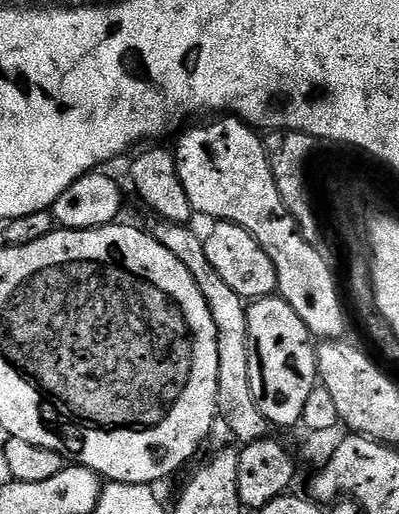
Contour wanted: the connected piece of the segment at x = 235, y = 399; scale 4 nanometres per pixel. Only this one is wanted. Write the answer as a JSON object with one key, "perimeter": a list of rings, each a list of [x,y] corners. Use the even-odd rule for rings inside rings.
{"perimeter":[[[159,223],[153,229],[160,243],[185,267],[189,267],[189,275],[201,287],[201,295],[205,295],[205,303],[209,307],[209,315],[213,315],[213,327],[217,327],[217,417],[220,422],[227,424],[227,429],[239,440],[248,445],[254,441],[264,440],[268,436],[269,422],[257,407],[253,399],[253,387],[249,383],[249,319],[247,318],[248,302],[209,263],[209,255],[205,255],[203,237],[195,234],[187,225],[168,225]]]}

